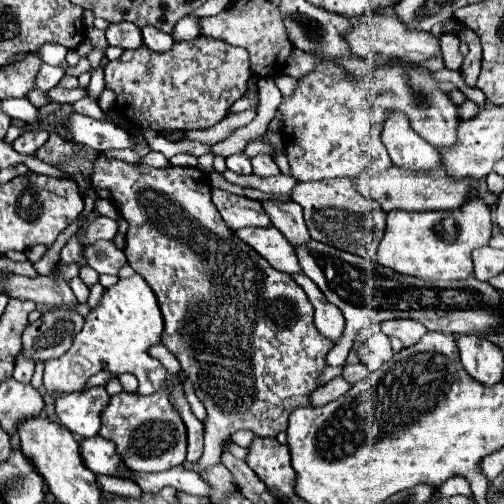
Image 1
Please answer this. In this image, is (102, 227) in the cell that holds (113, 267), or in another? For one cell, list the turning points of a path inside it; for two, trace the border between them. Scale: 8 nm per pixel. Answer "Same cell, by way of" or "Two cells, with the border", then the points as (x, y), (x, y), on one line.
Two cells, with the border (84, 245), (89, 245), (90, 243), (102, 239), (113, 241)

